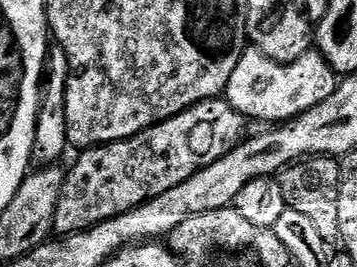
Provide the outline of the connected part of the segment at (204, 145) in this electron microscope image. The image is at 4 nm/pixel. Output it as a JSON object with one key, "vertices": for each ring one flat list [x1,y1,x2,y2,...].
{"vertices":[[227,98,207,99,166,121,148,127,134,137,81,150,77,154,80,156,77,157,76,164,72,168,69,166,64,176,62,193,54,209,53,232,63,237,85,231,102,221,113,219,142,205,148,199,166,193,166,189,174,189,174,185,182,185,186,177,194,177,194,173,206,169,206,165,214,165,214,161,226,157,226,153,234,150,239,143,243,143,246,138,244,126,244,115,238,113,238,109,234,109]]}

